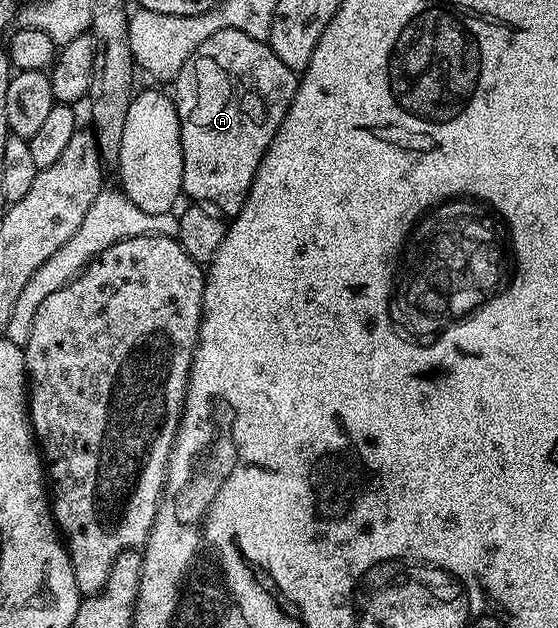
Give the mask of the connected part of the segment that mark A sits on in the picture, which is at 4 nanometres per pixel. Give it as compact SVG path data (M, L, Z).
M217 30L210 38L205 38L176 74L173 87L175 109L179 115L179 133L183 151L184 197L192 196L192 201L210 206L216 213L233 218L247 200L253 178L261 166L261 158L269 150L299 85L299 76L277 54L273 54L267 40L249 38L241 30Z

